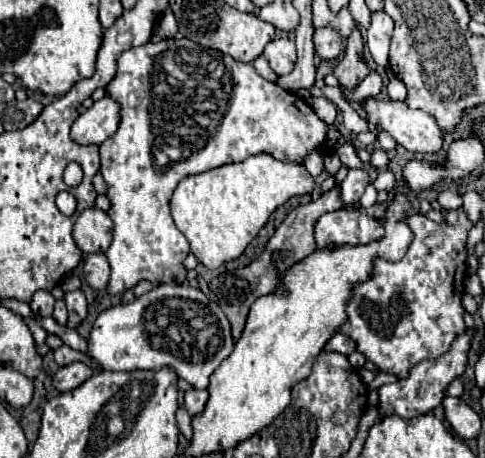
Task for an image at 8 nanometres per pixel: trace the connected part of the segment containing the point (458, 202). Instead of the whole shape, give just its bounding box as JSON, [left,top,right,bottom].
[438,190,462,210]

